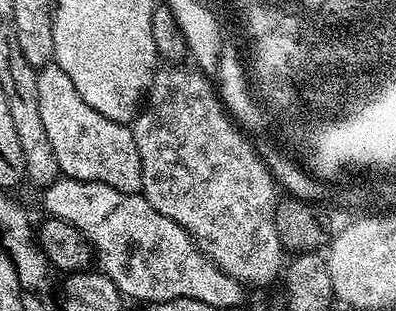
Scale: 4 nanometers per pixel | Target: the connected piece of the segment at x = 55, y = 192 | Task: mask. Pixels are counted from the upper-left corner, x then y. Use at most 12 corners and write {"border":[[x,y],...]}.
{"border":[[59,178],[42,204],[118,266],[156,216],[146,197]]}

